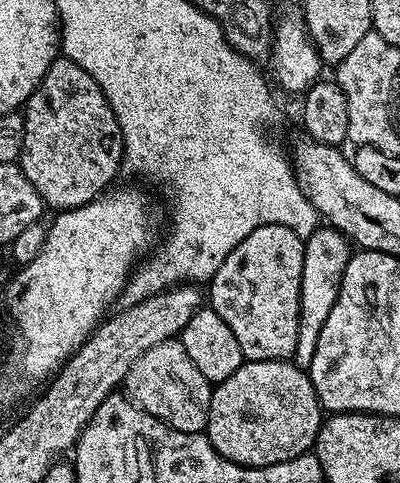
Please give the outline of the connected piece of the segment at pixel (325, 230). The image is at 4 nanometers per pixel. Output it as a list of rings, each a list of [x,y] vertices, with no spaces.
[[[326,224],[320,225],[319,229],[313,231],[304,241],[297,348],[293,355],[293,361],[297,366],[310,367],[313,352],[317,352],[317,336],[321,336],[321,327],[325,325],[325,320],[329,317],[329,312],[337,300],[345,264],[351,258],[352,253],[348,238],[340,230]]]

